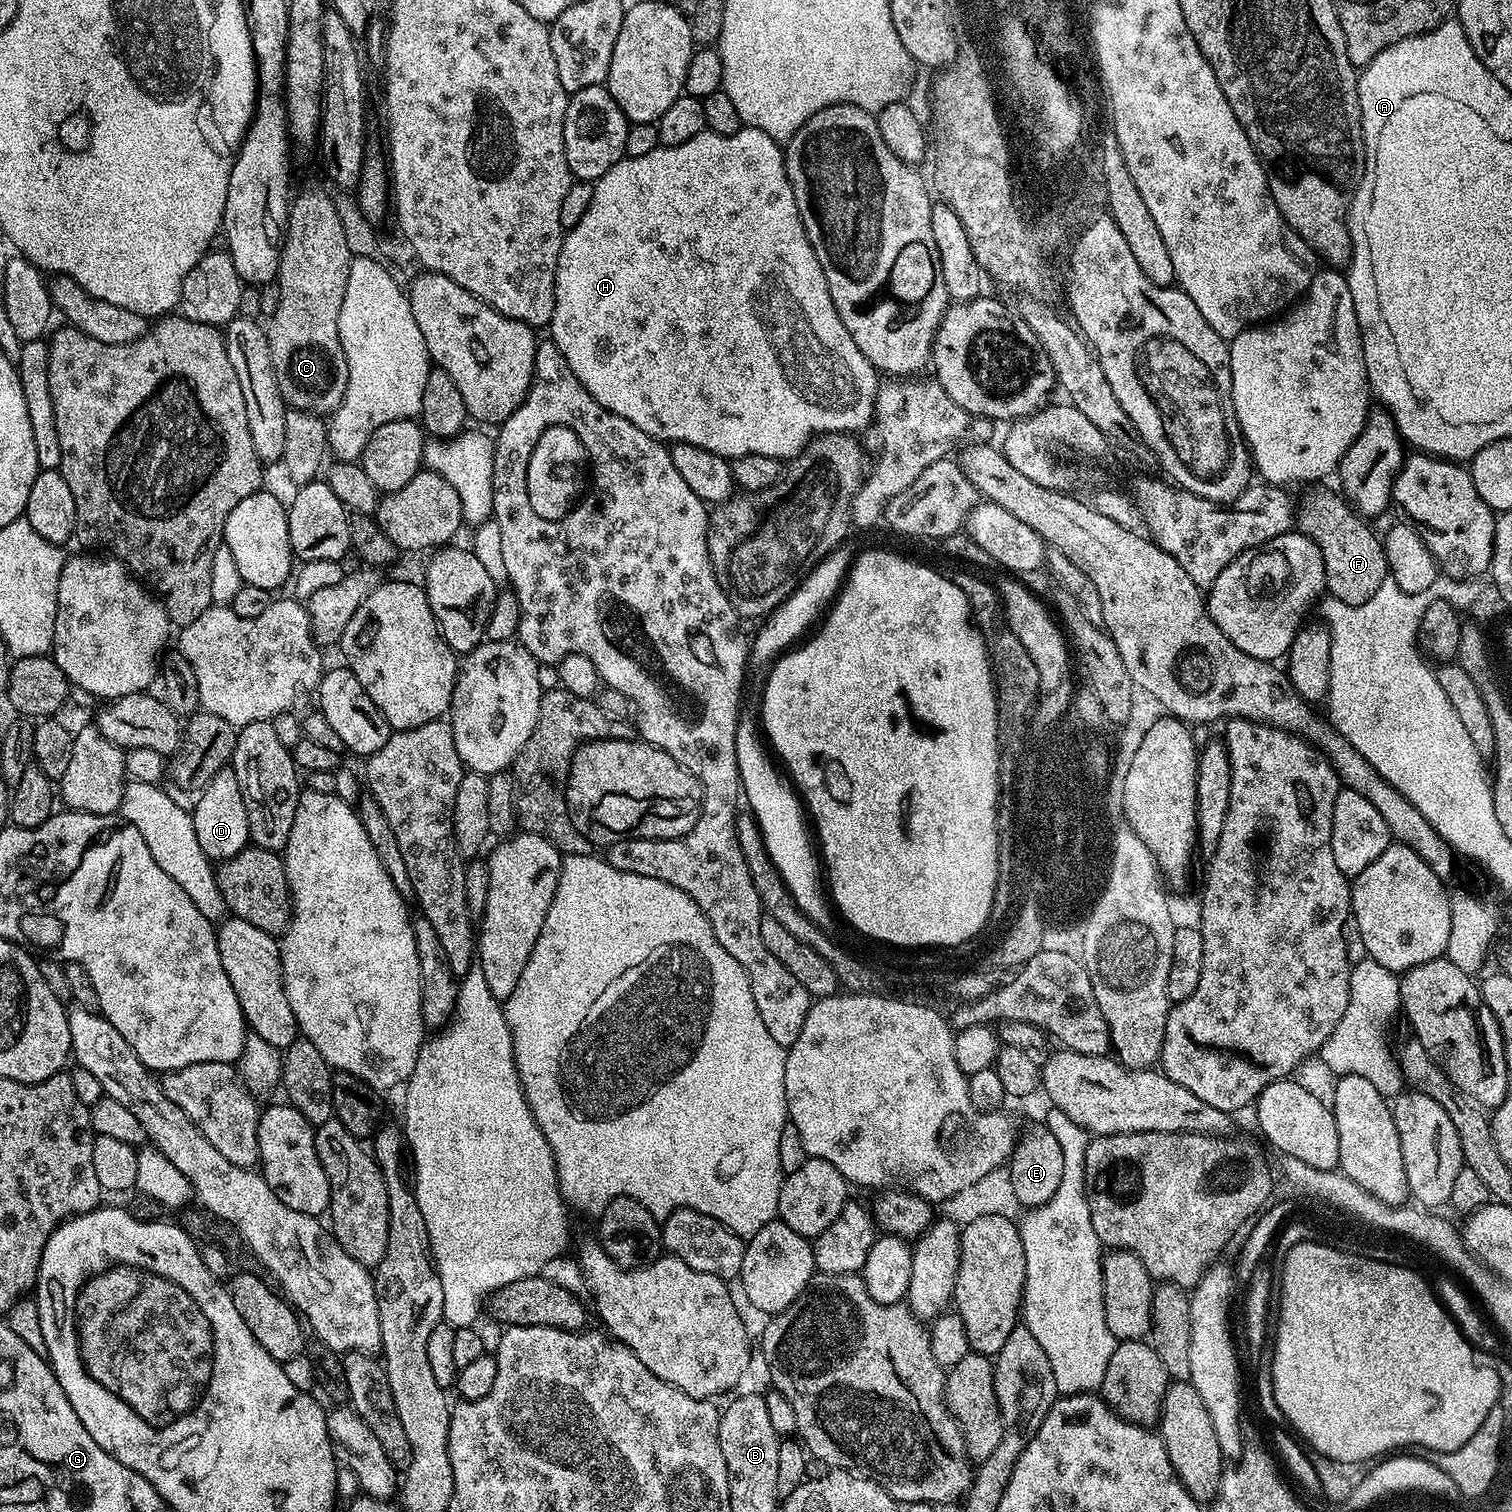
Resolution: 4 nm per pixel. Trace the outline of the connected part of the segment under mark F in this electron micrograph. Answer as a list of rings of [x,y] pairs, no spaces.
[[[1324,488],[1310,493],[1308,501],[1301,508],[1299,505],[1298,520],[1299,523],[1301,520],[1304,524],[1312,524],[1310,535],[1322,554],[1327,595],[1355,608],[1362,602],[1369,602],[1389,577],[1384,545],[1381,537],[1372,533],[1372,528],[1368,525],[1371,523],[1353,511],[1343,495],[1336,493],[1335,496]]]

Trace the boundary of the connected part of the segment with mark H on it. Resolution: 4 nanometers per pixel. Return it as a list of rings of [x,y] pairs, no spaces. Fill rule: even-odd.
[[[741,126],[738,134],[718,134],[707,130],[699,132],[690,142],[682,142],[678,146],[663,146],[650,150],[650,154],[641,156],[625,156],[623,160],[610,166],[602,178],[598,178],[592,184],[592,197],[590,206],[586,206],[586,214],[578,222],[578,226],[567,229],[564,233],[562,250],[558,254],[558,266],[554,274],[554,314],[550,325],[550,338],[562,350],[562,358],[566,358],[568,368],[586,386],[586,390],[598,402],[598,406],[606,406],[614,414],[626,418],[626,422],[634,422],[638,430],[650,434],[654,439],[672,444],[689,444],[690,446],[702,446],[702,450],[710,450],[714,454],[725,458],[749,456],[750,454],[762,454],[766,458],[774,458],[781,462],[791,461],[804,451],[804,447],[816,437],[825,432],[843,432],[856,434],[868,428],[873,422],[875,410],[876,392],[878,387],[878,373],[868,359],[858,350],[854,338],[850,338],[846,326],[842,326],[842,318],[838,318],[838,310],[834,310],[834,298],[830,298],[830,286],[826,286],[826,274],[822,274],[822,262],[818,262],[818,254],[814,254],[814,246],[806,238],[806,230],[802,226],[802,218],[798,214],[798,202],[794,198],[794,190],[788,181],[788,175],[784,169],[784,148],[770,134],[766,134],[757,128]]]

